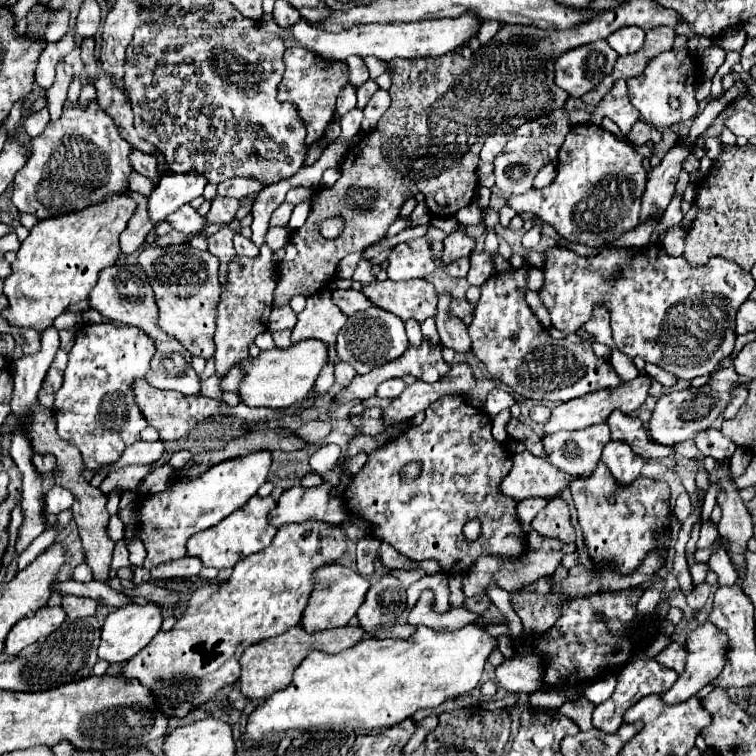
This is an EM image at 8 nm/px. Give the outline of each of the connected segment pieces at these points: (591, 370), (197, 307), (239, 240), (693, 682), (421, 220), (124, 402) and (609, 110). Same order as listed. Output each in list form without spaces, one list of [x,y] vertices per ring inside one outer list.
[[[493,273],[481,285],[481,299],[469,325],[471,351],[485,363],[491,377],[501,379],[515,393],[535,401],[569,401],[585,393],[617,387],[621,379],[611,363],[597,357],[589,343],[571,337],[553,339],[525,303],[525,273]]]
[[[149,245],[139,253],[139,265],[147,273],[147,279],[155,293],[155,303],[159,307],[159,327],[175,337],[187,351],[203,359],[215,353],[215,307],[219,305],[219,283],[217,269],[219,259],[209,251],[193,249],[191,245]]]
[[[241,233],[235,235],[233,245],[235,245],[237,255],[247,255],[247,257],[255,257],[255,255],[259,255],[259,249],[253,245],[253,241],[251,241],[251,239],[245,239]]]
[[[705,621],[695,631],[691,631],[687,641],[685,641],[685,647],[689,651],[689,657],[687,657],[687,663],[685,663],[685,671],[679,675],[675,685],[669,691],[663,693],[663,701],[669,703],[669,705],[687,701],[697,691],[701,691],[707,683],[715,681],[719,671],[723,671],[723,663],[727,661],[727,639],[723,639],[723,633],[711,621]]]
[[[419,202],[409,217],[406,218],[412,226],[421,226],[427,224],[430,220],[431,214],[426,203]]]
[[[83,323],[75,333],[75,345],[69,351],[69,363],[65,367],[65,377],[61,389],[55,393],[55,419],[57,419],[57,433],[61,439],[75,445],[85,461],[87,469],[97,469],[105,463],[117,461],[123,451],[139,441],[139,433],[147,427],[143,413],[133,397],[133,383],[135,379],[143,379],[149,371],[149,361],[155,355],[153,339],[135,327],[117,325],[117,323]]]
[[[623,79],[615,81],[613,89],[601,99],[597,109],[593,111],[591,123],[599,125],[603,117],[613,119],[625,137],[629,129],[639,121],[639,113],[635,111],[635,107],[631,107],[631,101],[627,99],[627,83]]]

